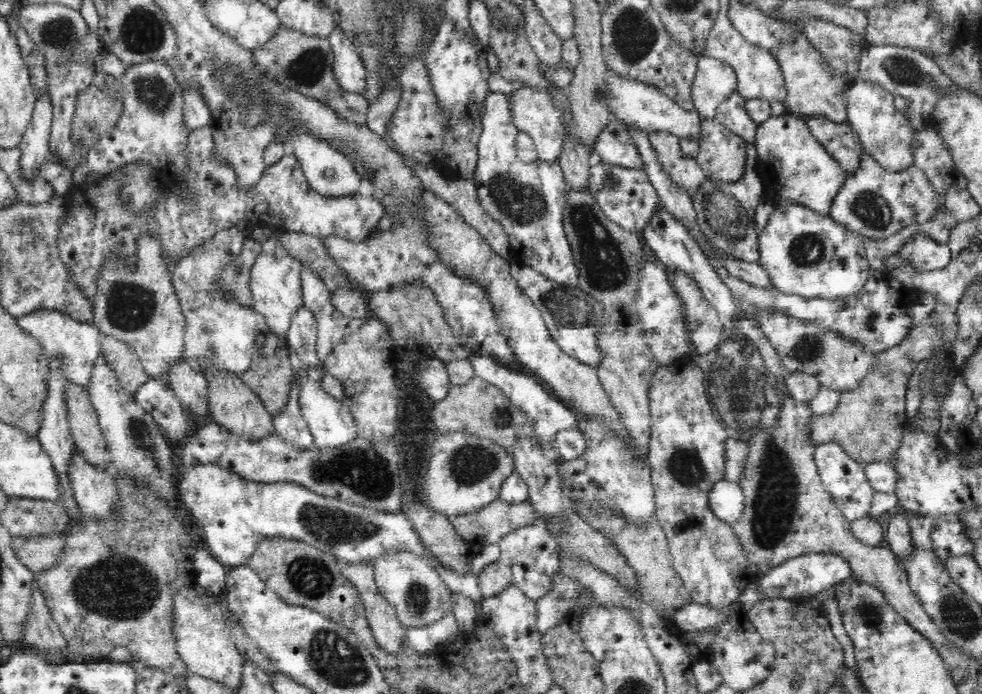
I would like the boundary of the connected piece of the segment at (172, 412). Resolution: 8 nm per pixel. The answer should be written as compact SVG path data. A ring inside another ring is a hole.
M151 377L137 391L135 402L158 422L162 435L171 444L185 441L194 431L187 410L167 382Z

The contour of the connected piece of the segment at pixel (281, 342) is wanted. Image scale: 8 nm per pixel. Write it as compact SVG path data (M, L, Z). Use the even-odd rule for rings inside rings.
M271 334L264 341L263 347L257 352L252 360L249 370L240 377L241 380L262 400L266 411L272 416L280 414L290 398L290 388L296 374L291 366L287 339Z

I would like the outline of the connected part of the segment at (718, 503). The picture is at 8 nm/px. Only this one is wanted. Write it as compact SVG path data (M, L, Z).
M724 478L710 490L709 504L716 517L732 525L742 517L745 494L739 483Z

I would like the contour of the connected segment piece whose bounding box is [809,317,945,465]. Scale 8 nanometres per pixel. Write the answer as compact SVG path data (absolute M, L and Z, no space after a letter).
M931 317L924 318L920 324L911 328L906 338L889 348L888 350L876 353L876 361L873 370L858 384L854 391L847 391L841 394L839 406L828 415L816 415L810 418L809 436L815 446L818 444L826 444L826 442L838 442L846 454L850 455L854 460L864 465L876 460L891 460L896 454L896 450L900 449L903 433L908 428L907 418L907 390L908 382L912 373L921 369L921 365L926 357L929 357L936 349L942 347L945 340L941 337L939 328L935 328Z

